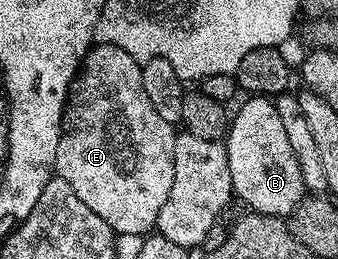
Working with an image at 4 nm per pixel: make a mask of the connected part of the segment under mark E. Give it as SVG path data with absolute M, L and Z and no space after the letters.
M95 44L86 54L86 58L82 60L82 68L79 69L78 76L70 85L70 93L66 96L66 110L62 112L62 134L60 135L60 143L56 147L54 172L64 179L64 183L70 184L72 191L76 191L76 195L80 195L80 199L84 199L84 203L88 203L88 207L92 207L92 211L96 211L96 215L100 215L100 219L104 219L104 223L108 223L108 227L112 227L115 234L146 235L157 226L160 207L164 207L164 199L168 199L168 191L172 191L175 136L175 126L167 123L157 113L144 91L142 65L139 61L132 59L132 55L128 55L128 51L124 51L120 47Z

